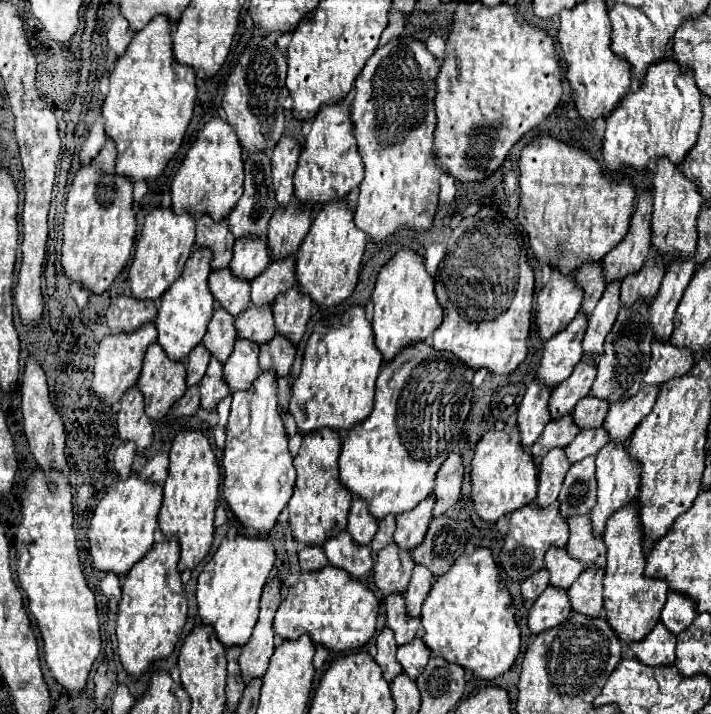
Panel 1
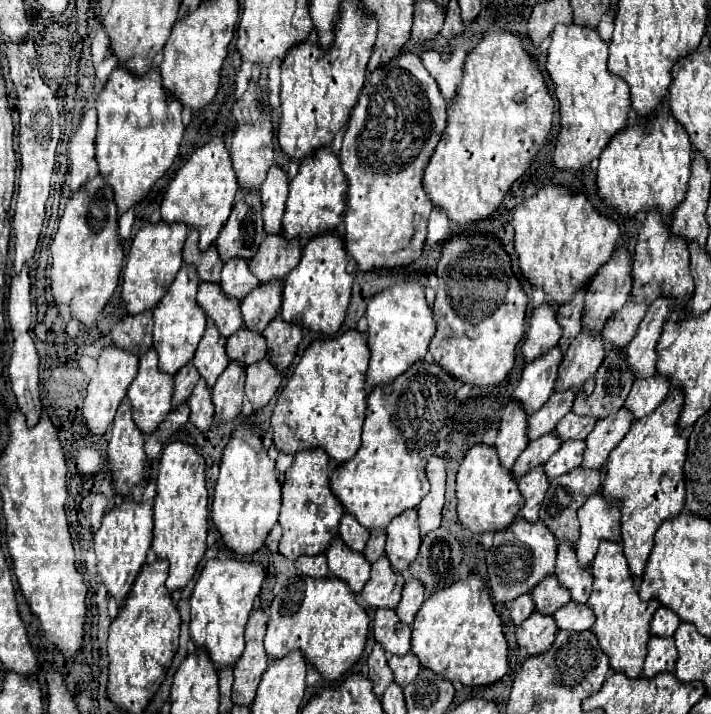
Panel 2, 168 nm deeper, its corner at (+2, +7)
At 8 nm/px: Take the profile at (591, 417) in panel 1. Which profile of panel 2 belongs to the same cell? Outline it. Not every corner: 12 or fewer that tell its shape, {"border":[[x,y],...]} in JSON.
{"border":[[569,412],[555,428],[561,440],[587,438],[595,418]]}

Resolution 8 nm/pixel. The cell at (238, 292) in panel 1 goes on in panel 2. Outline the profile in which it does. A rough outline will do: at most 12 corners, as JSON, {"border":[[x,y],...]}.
{"border":[[201,282],[197,302],[231,336],[243,324],[241,302],[221,284]]}

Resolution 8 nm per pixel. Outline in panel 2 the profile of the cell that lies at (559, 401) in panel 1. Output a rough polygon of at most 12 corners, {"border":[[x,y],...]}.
{"border":[[575,392],[553,396],[529,416],[529,438],[555,430],[571,412]]}

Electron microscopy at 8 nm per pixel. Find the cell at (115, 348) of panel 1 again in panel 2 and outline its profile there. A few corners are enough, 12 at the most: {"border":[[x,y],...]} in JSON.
{"border":[[105,344],[89,380],[83,420],[111,426],[139,356]]}

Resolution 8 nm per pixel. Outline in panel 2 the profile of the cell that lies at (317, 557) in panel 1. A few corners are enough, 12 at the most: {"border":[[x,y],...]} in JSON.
{"border":[[325,554],[299,556],[301,574],[323,578],[329,574]]}

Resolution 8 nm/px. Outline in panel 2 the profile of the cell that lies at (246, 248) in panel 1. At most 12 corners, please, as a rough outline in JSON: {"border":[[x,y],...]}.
{"border":[[231,258],[221,272],[227,296],[243,300],[259,280],[249,260]]}

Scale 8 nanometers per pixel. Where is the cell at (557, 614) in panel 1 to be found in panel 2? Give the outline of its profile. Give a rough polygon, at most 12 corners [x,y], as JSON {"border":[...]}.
{"border":[[533,610],[517,628],[517,642],[529,656],[553,644],[553,614]]}

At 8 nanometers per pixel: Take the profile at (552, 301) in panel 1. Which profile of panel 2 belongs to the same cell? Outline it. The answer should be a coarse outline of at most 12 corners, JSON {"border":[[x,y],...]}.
{"border":[[553,304],[529,316],[521,352],[527,362],[551,350],[563,334]]}

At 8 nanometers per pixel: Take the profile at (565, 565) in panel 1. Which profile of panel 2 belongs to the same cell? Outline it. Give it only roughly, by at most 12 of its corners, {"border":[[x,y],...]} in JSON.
{"border":[[555,574],[531,592],[535,610],[553,614],[571,600],[569,588]]}

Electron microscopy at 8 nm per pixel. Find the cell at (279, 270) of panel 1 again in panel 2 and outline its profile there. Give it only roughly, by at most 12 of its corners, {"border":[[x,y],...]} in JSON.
{"border":[[283,282],[259,284],[241,300],[243,322],[263,332],[279,312]]}

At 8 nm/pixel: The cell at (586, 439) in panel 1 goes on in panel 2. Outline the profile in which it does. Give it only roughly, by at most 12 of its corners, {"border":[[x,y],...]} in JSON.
{"border":[[565,440],[545,464],[549,480],[577,468],[585,440]]}

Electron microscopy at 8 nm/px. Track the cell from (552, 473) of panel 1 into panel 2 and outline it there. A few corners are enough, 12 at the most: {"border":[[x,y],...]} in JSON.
{"border":[[541,464],[517,484],[525,496],[521,516],[533,522],[549,488]]}

